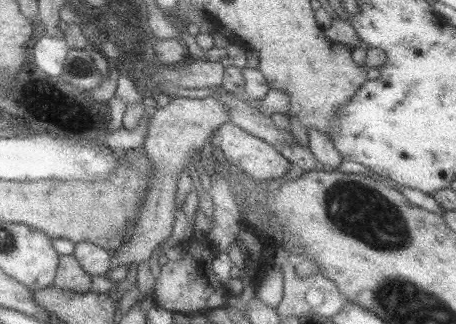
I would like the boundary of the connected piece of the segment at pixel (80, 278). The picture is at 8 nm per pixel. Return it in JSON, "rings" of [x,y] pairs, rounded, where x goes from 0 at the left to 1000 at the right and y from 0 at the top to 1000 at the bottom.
{"rings":[[[162,781],[132,787],[116,877],[149,898],[184,904],[200,895],[200,849],[175,824]]]}

